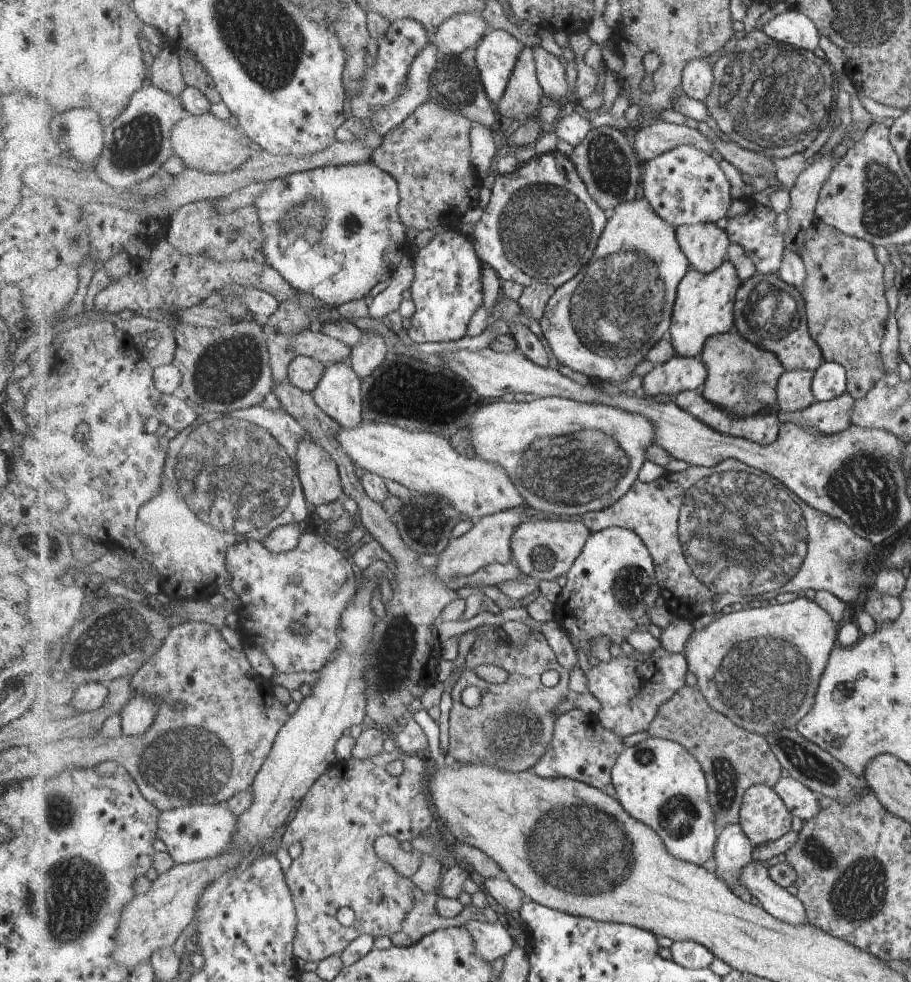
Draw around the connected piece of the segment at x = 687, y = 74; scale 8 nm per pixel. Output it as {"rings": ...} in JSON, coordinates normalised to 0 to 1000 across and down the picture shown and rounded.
{"rings":[[[775,58],[759,61],[751,70],[750,93],[757,100],[775,104],[786,88],[785,65],[778,65]]]}

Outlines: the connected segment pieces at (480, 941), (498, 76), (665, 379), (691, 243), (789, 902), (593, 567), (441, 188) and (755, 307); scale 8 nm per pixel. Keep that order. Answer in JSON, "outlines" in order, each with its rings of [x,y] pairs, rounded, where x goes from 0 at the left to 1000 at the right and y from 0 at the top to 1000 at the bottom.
{"outlines":[[[[517,937],[510,939],[507,943],[510,947],[515,947],[515,951],[521,957],[521,969],[535,978],[537,982],[546,976],[553,976],[565,966],[564,955],[557,949],[557,945],[544,939],[538,941]]],[[[537,31],[523,49],[524,66],[537,101],[547,107],[553,100],[575,46],[557,31]]],[[[741,363],[735,369],[720,373],[706,385],[703,400],[718,405],[724,401],[743,404],[748,399],[772,396],[778,379],[767,365]]],[[[787,228],[748,230],[742,236],[745,251],[756,263],[759,273],[780,279],[799,266],[800,240]]],[[[822,878],[818,886],[813,886],[816,901],[824,912],[851,935],[868,941],[888,941],[886,929],[876,912],[870,912],[866,906],[856,902],[846,894],[845,886],[833,878]]],[[[672,537],[650,543],[637,568],[633,568],[621,588],[620,600],[617,599],[618,607],[614,609],[610,617],[610,633],[627,647],[629,658],[640,662],[644,668],[649,667],[647,652],[655,648],[666,647],[671,661],[674,662],[688,653],[688,648],[695,642],[707,644],[709,638],[716,635],[712,621],[719,617],[719,611],[726,607],[724,595],[721,593],[720,576],[715,561],[697,541],[685,537]]],[[[468,107],[461,109],[456,117],[431,135],[420,141],[419,147],[412,153],[407,163],[418,173],[430,177],[439,189],[441,205],[437,215],[447,233],[456,232],[460,235],[480,232],[487,228],[492,218],[507,220],[514,212],[524,210],[529,182],[518,164],[518,128],[518,122],[505,113],[495,113],[487,108]]],[[[830,279],[818,286],[807,308],[807,335],[829,352],[849,358],[862,378],[897,378],[906,369],[900,350],[892,345],[887,334],[884,301],[873,291],[856,283],[855,279]]]]}

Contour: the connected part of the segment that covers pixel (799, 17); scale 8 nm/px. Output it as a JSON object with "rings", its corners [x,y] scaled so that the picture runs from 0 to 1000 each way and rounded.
{"rings":[[[869,8],[839,22],[834,31],[844,35],[846,40],[886,52],[897,51],[902,39],[892,20],[886,14]]]}

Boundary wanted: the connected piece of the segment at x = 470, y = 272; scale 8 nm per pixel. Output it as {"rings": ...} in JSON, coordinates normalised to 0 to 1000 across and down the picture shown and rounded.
{"rings":[[[482,234],[456,263],[457,285],[451,301],[456,319],[448,333],[448,343],[456,348],[482,347],[491,349],[513,341],[515,327],[531,310],[531,273],[524,259],[521,246],[514,239],[499,234]]]}

